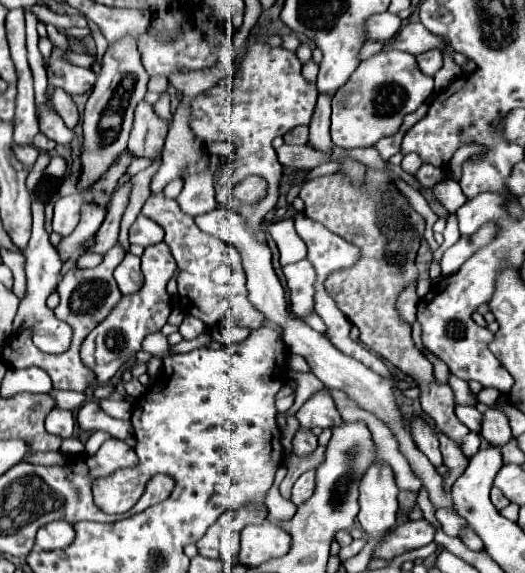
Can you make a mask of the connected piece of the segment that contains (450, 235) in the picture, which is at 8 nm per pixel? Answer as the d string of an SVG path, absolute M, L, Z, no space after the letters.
M450 215L448 217L448 223L446 223L446 229L444 229L444 243L440 245L440 249L437 249L433 252L433 258L437 260L440 258L440 255L452 247L456 241L460 239L460 231L458 231L458 223L456 223L456 215Z

